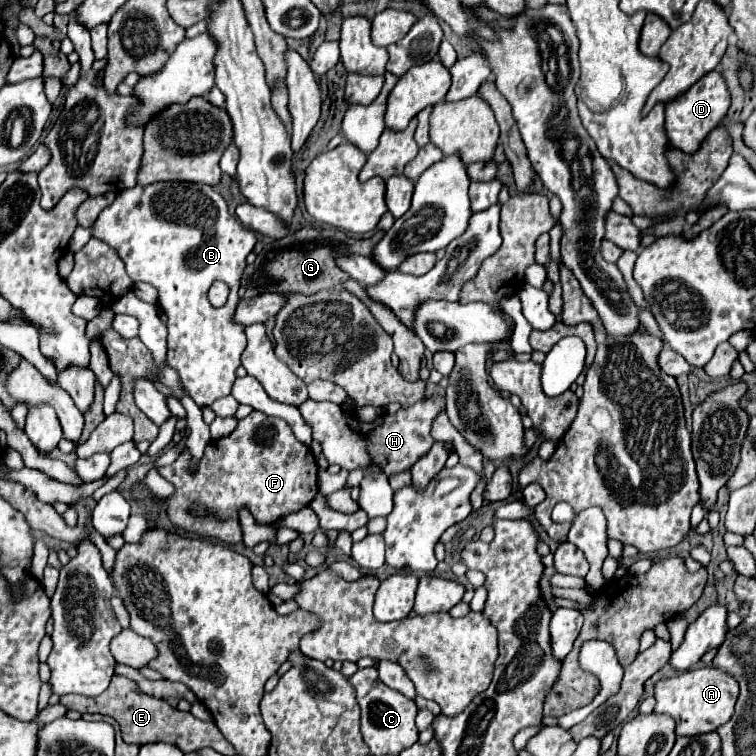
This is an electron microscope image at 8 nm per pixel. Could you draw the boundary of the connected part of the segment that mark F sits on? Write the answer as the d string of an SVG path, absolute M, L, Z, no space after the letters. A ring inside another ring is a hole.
M251 411L245 419L241 419L237 429L229 437L223 437L219 441L211 441L205 449L205 455L199 463L197 473L189 473L189 463L191 463L191 455L187 449L183 449L183 453L177 457L177 461L173 465L159 469L159 473L167 481L171 481L177 489L175 495L167 499L169 519L177 529L211 535L211 537L217 537L217 539L227 541L227 543L239 543L241 541L241 525L239 525L239 517L237 517L237 511L241 505L253 513L257 523L271 525L277 519L303 509L317 495L317 471L319 469L317 469L317 463L315 463L311 449L305 447L301 441L297 441L291 427L283 419L267 417L259 411ZM195 501L205 503L211 509L211 513L203 519L193 517L187 507L189 507L189 503L195 503Z

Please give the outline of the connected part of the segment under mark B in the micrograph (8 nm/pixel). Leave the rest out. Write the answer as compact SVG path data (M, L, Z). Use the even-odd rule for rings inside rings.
M159 181L151 185L135 185L131 189L119 191L113 205L101 211L93 223L93 237L101 239L109 247L117 249L123 259L129 277L137 283L149 283L159 291L159 305L167 315L169 329L169 351L167 363L179 375L183 391L197 403L197 407L207 407L213 401L227 397L235 383L235 371L241 365L241 353L245 349L243 325L233 323L233 311L239 303L239 279L245 269L245 259L253 251L257 237L251 229L243 227L227 211L227 201L205 183L187 181ZM213 281L223 281L229 287L229 299L223 307L213 307L207 299L207 291Z

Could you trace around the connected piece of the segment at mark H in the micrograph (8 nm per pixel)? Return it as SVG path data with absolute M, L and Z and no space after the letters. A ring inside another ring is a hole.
M429 397L423 401L413 403L407 409L399 409L393 415L383 415L371 423L355 419L355 415L343 411L335 403L317 403L313 399L305 401L301 407L301 417L305 423L317 423L319 427L313 433L313 439L321 443L323 455L327 457L329 463L341 465L341 469L353 471L357 467L363 469L363 475L369 475L371 467L377 465L387 479L391 475L409 471L421 455L427 455L427 451L433 447L435 439L431 437L431 425L433 419L445 411L445 397ZM351 423L359 423L359 433L351 429Z

